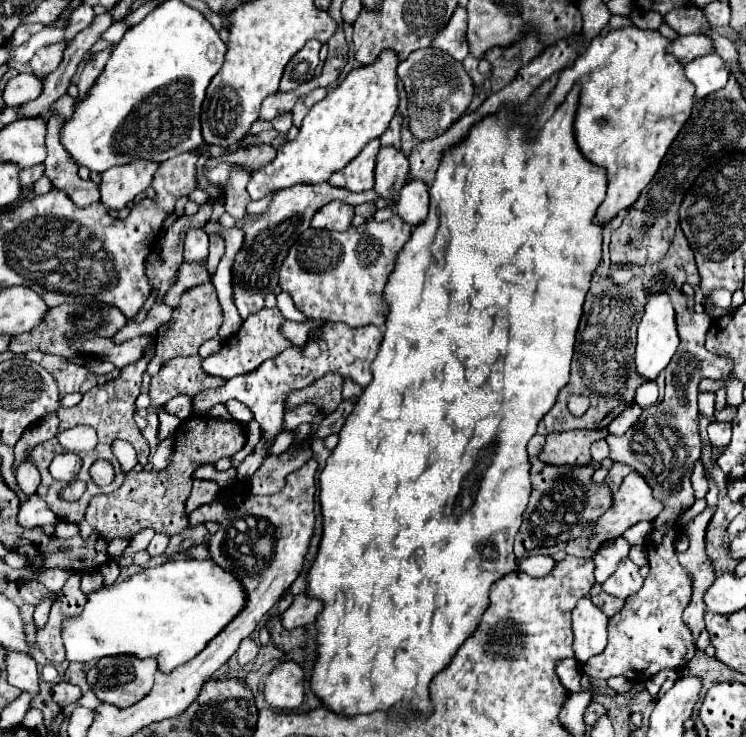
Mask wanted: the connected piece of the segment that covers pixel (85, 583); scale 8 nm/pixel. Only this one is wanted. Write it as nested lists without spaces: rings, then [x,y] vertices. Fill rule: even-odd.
[[[93,571],[93,573],[83,573],[81,579],[81,589],[85,595],[89,595],[91,591],[103,587],[103,573],[101,571]]]

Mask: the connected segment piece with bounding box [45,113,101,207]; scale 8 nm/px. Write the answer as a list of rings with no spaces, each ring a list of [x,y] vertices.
[[[57,113],[49,119],[45,175],[53,181],[53,187],[65,191],[73,203],[77,203],[79,207],[87,207],[89,203],[95,203],[101,199],[99,187],[91,179],[85,181],[77,175],[77,169],[79,169],[77,163],[61,143],[63,123],[65,123],[65,117]]]

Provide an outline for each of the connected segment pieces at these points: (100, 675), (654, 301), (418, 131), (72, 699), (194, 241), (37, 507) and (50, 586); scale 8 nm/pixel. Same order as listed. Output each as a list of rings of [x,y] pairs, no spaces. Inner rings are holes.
[[[115,655],[115,657],[99,659],[97,665],[87,673],[87,683],[91,685],[91,689],[97,693],[101,701],[113,703],[117,707],[127,707],[149,695],[155,681],[155,673],[157,673],[155,657],[135,659],[135,655]]]
[[[663,291],[649,293],[645,313],[643,313],[643,319],[641,319],[639,331],[637,331],[635,369],[639,371],[639,375],[645,375],[649,381],[657,379],[657,375],[667,367],[667,363],[675,355],[677,345],[679,345],[679,335],[677,335],[677,319],[675,319],[675,309],[673,309],[671,297]]]
[[[435,47],[413,51],[405,61],[399,63],[397,75],[403,81],[409,97],[409,129],[421,141],[443,135],[473,99],[473,81],[465,73],[463,65]]]
[[[57,683],[53,687],[53,699],[59,703],[59,707],[67,707],[71,703],[77,703],[81,699],[81,689],[69,683]]]
[[[191,227],[185,237],[185,261],[203,261],[207,257],[209,239],[203,227]]]
[[[33,495],[29,501],[21,505],[17,523],[23,529],[33,529],[33,527],[43,527],[43,525],[57,525],[57,517],[43,499]]]
[[[56,568],[45,570],[40,574],[34,571],[34,575],[36,575],[37,581],[42,582],[49,591],[57,592],[65,584],[69,577],[69,572]]]

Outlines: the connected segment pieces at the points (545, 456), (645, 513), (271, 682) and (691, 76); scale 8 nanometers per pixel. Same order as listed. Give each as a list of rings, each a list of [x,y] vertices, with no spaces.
[[[607,429],[595,431],[567,431],[567,433],[549,433],[547,445],[539,453],[539,459],[547,465],[589,465],[591,453],[589,447],[597,441],[607,437]]]
[[[631,471],[631,473],[623,479],[619,491],[613,495],[613,505],[595,521],[595,527],[591,529],[593,533],[591,533],[589,537],[581,537],[581,539],[569,541],[569,545],[567,545],[565,551],[567,551],[569,555],[575,555],[575,557],[593,557],[593,555],[597,553],[597,549],[599,549],[601,543],[621,537],[631,525],[635,525],[635,523],[639,523],[639,521],[651,521],[651,519],[655,519],[655,517],[663,511],[663,507],[665,507],[663,501],[659,501],[659,499],[653,497],[653,491],[651,491],[651,487],[647,485],[647,481],[645,481],[637,471]]]
[[[295,661],[279,663],[265,681],[265,699],[269,705],[295,711],[303,705],[303,669]]]
[[[711,53],[687,63],[685,75],[697,87],[695,99],[703,99],[705,95],[715,93],[727,85],[729,69],[717,53]]]

